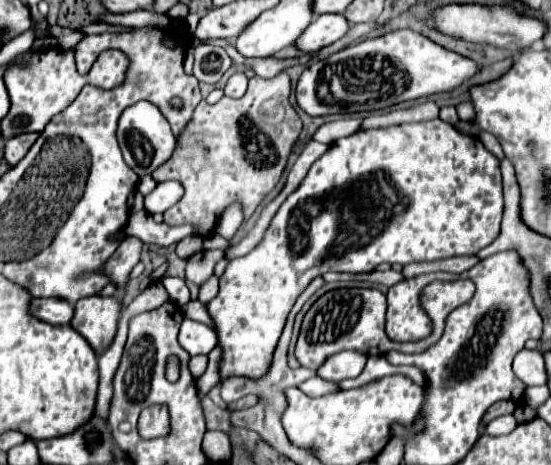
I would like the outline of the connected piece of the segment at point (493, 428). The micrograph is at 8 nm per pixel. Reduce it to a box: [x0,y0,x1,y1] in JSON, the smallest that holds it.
[484,414,518,436]

